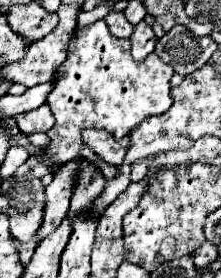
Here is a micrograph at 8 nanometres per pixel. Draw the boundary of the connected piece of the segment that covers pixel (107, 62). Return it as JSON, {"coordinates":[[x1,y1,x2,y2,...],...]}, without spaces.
{"coordinates":[[104,21,78,27,76,35,78,39,74,39,74,47,68,49,66,61,58,67,54,89,48,95,56,123,48,131,50,147,46,147,46,157,56,163,68,163,78,157,82,129,106,129,116,139,122,139,146,117,162,115,172,105,170,77,174,69,156,53,150,53,142,61,134,61,130,55,130,41,112,37]]}

